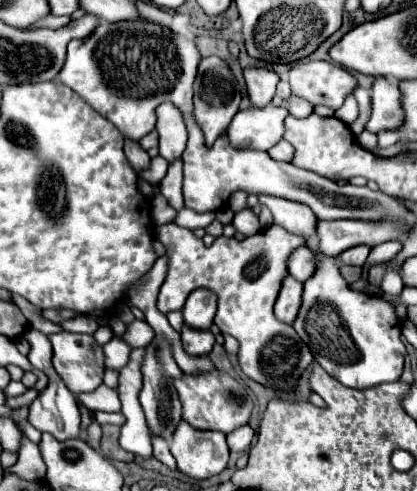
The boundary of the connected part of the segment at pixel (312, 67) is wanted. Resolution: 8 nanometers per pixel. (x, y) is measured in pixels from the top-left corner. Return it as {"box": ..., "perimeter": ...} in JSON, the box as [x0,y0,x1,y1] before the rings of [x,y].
{"box":[288,61,358,109],"perimeter":[[[302,61],[288,73],[292,93],[308,99],[312,105],[326,105],[330,109],[342,107],[344,99],[358,87],[354,75],[330,61]]]}

